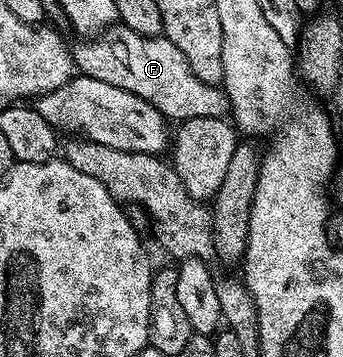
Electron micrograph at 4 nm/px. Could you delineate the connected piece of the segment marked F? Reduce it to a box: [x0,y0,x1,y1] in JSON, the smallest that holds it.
[71,26,230,122]

